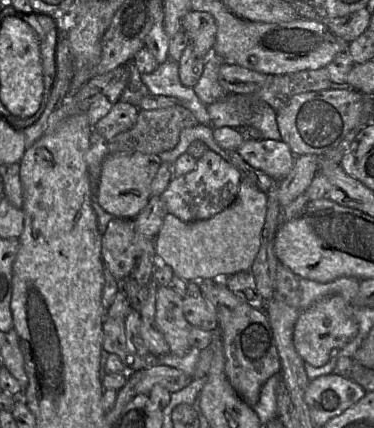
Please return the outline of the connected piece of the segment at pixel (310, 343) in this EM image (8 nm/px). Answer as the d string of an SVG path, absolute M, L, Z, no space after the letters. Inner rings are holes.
M333 295L315 302L300 313L294 327L293 344L306 364L321 367L353 340L357 333L358 323L351 316L351 305L342 296Z

